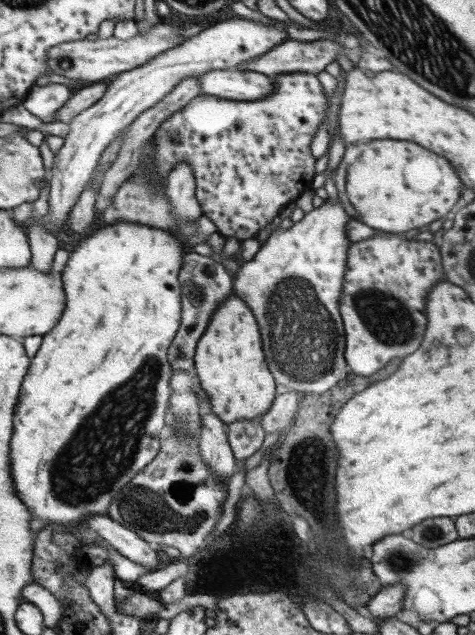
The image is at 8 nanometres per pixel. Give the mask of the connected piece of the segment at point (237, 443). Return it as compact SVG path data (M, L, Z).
M241 420L227 426L228 440L237 459L257 453L265 441L265 428L260 421Z

